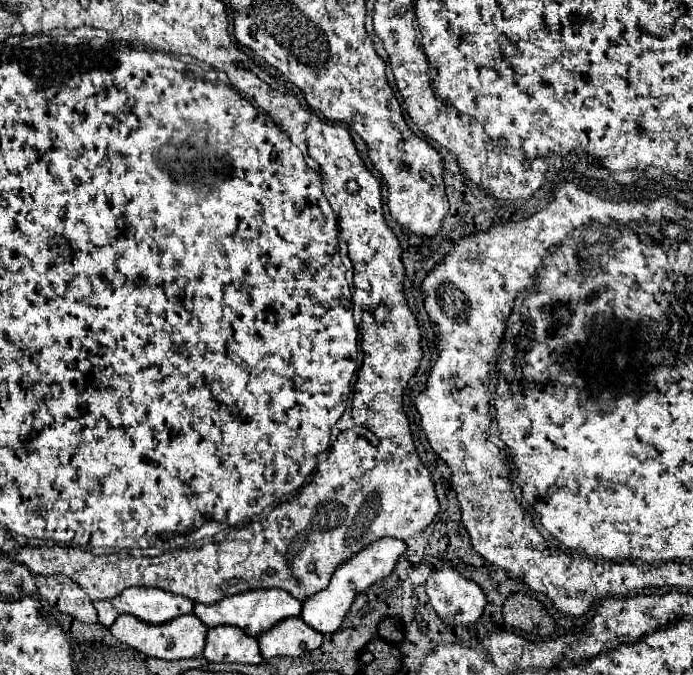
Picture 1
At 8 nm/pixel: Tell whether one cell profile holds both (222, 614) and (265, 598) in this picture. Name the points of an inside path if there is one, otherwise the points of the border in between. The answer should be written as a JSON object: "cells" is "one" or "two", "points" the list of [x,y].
{"cells":"one","points":[[227,608],[248,599]]}

